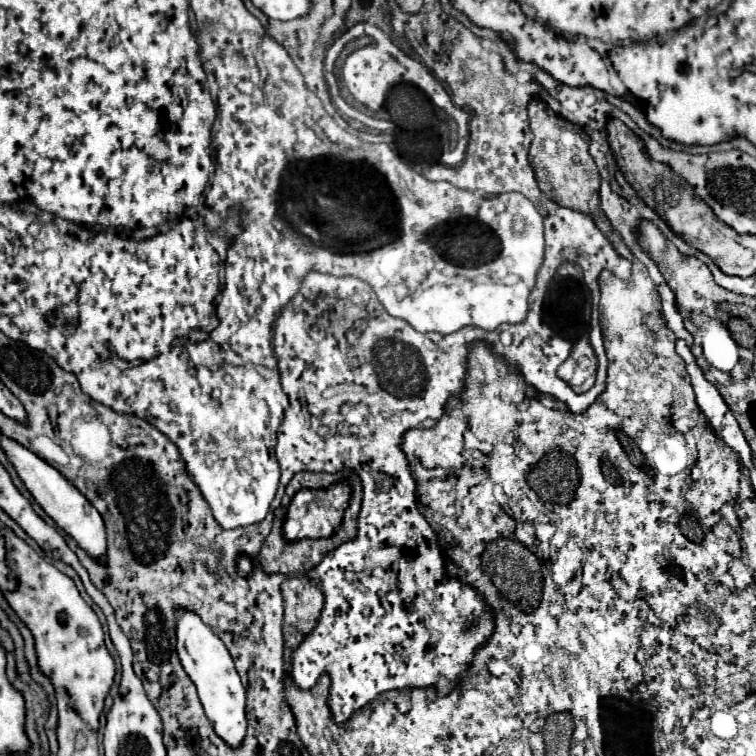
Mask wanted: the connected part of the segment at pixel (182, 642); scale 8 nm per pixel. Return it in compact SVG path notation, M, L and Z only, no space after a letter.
M180 607L180 619L176 621L176 651L180 663L192 683L198 689L198 697L204 705L208 719L214 723L214 731L230 745L238 747L246 735L246 691L234 669L234 661L218 635L190 609Z

